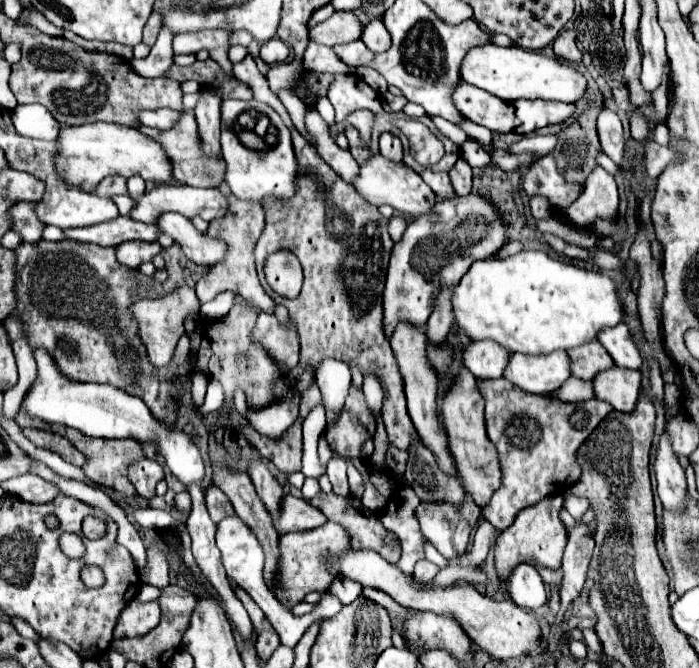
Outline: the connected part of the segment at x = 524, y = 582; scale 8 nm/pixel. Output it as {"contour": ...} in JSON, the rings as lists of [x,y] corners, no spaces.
{"contour":[[[519,564],[511,570],[505,582],[507,596],[523,608],[539,608],[545,604],[545,586],[539,580],[539,572],[531,564]]]}

